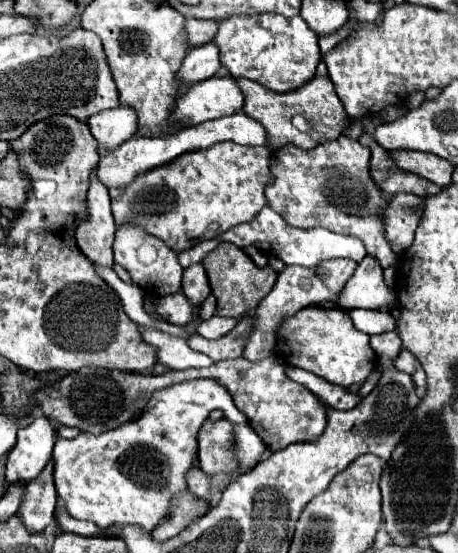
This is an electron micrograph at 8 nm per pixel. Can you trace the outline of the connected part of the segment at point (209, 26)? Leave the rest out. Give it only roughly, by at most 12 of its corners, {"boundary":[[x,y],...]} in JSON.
{"boundary":[[187,18],[191,46],[207,44],[217,34],[217,20]]}

